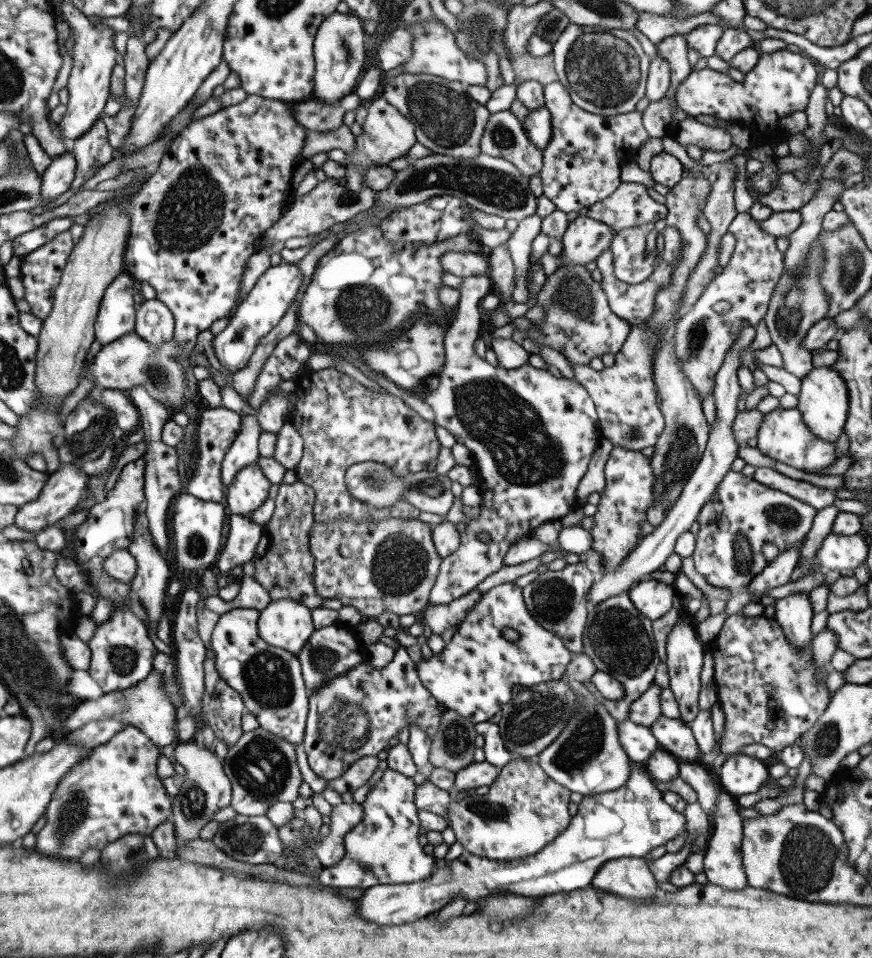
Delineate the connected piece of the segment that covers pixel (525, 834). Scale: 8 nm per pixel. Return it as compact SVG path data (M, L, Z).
M513 759L499 768L496 779L488 786L486 794L467 793L463 799L451 802L446 808L447 827L453 831L455 840L463 850L489 860L511 860L531 856L563 833L571 816L567 811L570 790L551 780L535 759Z

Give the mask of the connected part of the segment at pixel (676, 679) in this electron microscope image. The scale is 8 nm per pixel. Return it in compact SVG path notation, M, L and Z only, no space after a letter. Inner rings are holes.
M686 612L679 613L677 622L673 624L673 628L669 630L666 636L665 664L668 672L668 688L673 694L673 698L677 701L678 719L686 725L691 722L698 713L697 698L700 688L700 670L702 667L702 654L704 653L704 645L700 644L700 640L694 629L692 618Z

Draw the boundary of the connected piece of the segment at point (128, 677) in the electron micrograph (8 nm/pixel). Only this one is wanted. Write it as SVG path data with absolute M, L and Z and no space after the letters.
M115 610L107 622L94 628L91 638L86 642L90 648L87 671L103 693L125 690L145 680L153 672L151 661L157 650L149 640L146 629L129 610Z

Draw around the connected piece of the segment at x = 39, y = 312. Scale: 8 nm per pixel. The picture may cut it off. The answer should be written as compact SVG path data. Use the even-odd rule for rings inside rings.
M69 231L59 232L49 241L45 242L32 252L20 257L20 274L24 295L23 299L27 301L30 313L35 315L39 320L47 318L52 307L54 288L60 281L60 273L67 262L73 248L73 240Z

